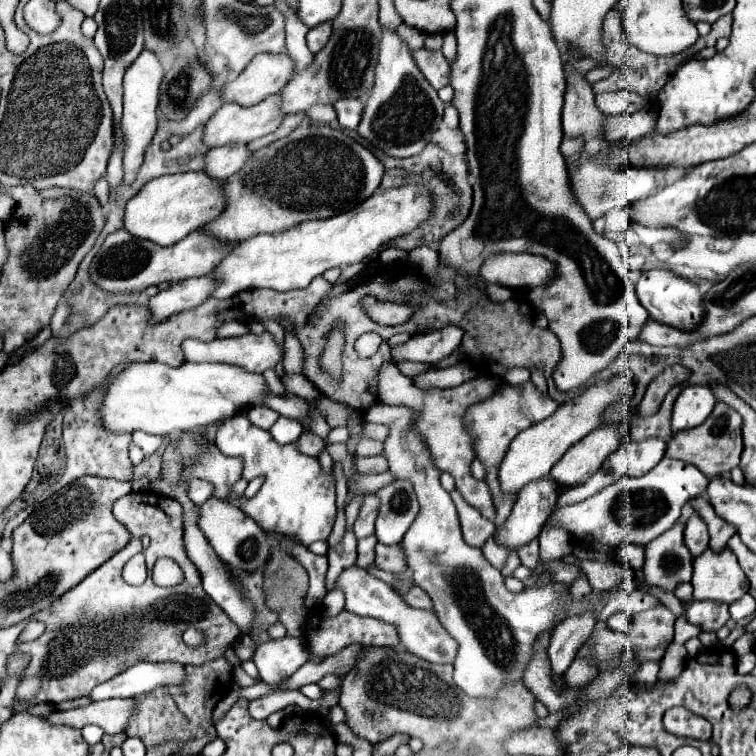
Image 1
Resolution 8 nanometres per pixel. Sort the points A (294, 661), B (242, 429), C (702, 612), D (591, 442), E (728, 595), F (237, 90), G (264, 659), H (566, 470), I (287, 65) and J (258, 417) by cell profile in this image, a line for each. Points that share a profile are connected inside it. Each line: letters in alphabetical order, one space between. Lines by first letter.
A G
B
C
D H
E
F I
J

